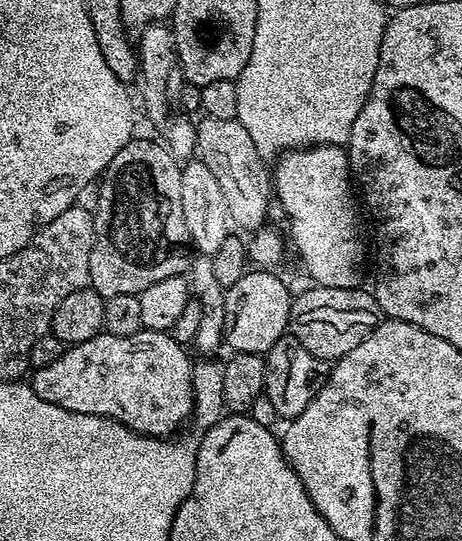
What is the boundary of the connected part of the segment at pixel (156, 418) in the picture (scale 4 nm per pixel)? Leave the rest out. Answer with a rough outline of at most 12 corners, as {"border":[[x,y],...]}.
{"border":[[162,330],[107,332],[32,370],[70,412],[162,438],[194,410]]}

